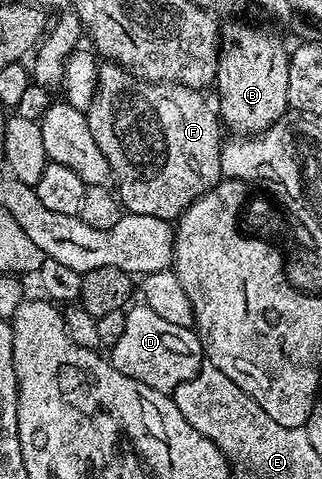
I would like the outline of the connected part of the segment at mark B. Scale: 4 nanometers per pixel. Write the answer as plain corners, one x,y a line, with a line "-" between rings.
224,23
222,27
222,46
220,65
216,70
214,91
220,94
218,114
223,126
232,130
236,137
251,137
265,131
274,121
278,121
288,110
286,85
290,82
288,68
289,48
284,48
274,36
260,27
251,27
248,23

